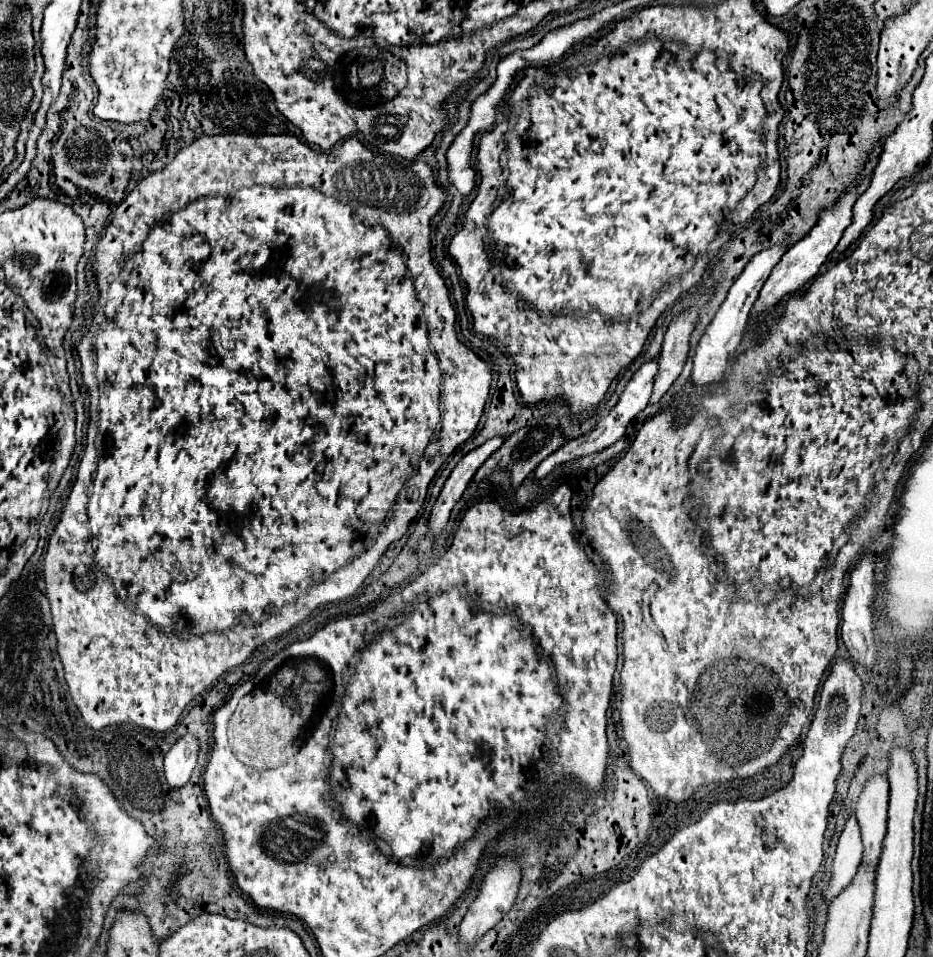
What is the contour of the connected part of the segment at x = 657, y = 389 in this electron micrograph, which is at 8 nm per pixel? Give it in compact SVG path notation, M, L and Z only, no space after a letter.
M691 308L691 310L683 312L681 316L677 316L669 324L669 328L665 332L661 354L657 358L659 372L655 374L653 394L649 398L649 404L657 404L663 398L663 394L669 390L669 386L681 374L683 364L687 360L689 336L691 336L691 332L695 328L695 322L697 322L697 308Z

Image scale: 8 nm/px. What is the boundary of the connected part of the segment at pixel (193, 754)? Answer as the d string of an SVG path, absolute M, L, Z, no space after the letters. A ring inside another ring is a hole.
M195 734L181 736L165 754L165 778L171 788L181 788L189 782L199 756L199 738Z

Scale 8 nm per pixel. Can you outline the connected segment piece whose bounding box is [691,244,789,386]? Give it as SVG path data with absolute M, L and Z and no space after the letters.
M777 244L777 246L771 246L771 248L755 254L753 260L745 266L743 274L737 278L737 282L729 288L729 294L727 294L725 302L721 304L721 308L717 310L715 318L711 320L711 324L707 326L705 334L701 336L701 340L697 344L697 352L693 356L693 372L691 372L691 384L693 386L717 384L723 378L723 374L725 374L725 370L729 366L729 360L735 356L737 346L739 346L739 342L743 338L743 330L745 330L745 324L747 324L749 310L751 310L753 302L757 300L765 278L769 278L773 266L781 260L781 256L787 250L789 250L789 246Z

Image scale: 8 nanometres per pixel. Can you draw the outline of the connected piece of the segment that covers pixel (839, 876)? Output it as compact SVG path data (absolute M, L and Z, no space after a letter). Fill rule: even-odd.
M851 816L847 820L845 830L841 832L841 838L837 844L831 880L827 882L827 888L823 892L825 902L831 902L835 896L839 896L843 892L843 888L853 880L859 864L861 864L861 834L859 834L857 820Z

